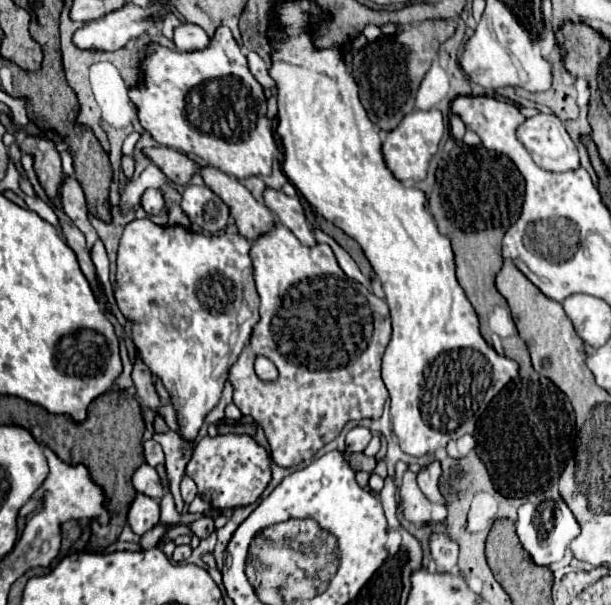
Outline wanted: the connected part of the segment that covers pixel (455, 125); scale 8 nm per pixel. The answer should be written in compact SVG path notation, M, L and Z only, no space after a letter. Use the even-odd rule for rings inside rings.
M450 115L450 133L452 133L452 137L454 137L458 143L462 141L464 131L466 131L464 123L462 123L462 121L460 121L456 115Z

